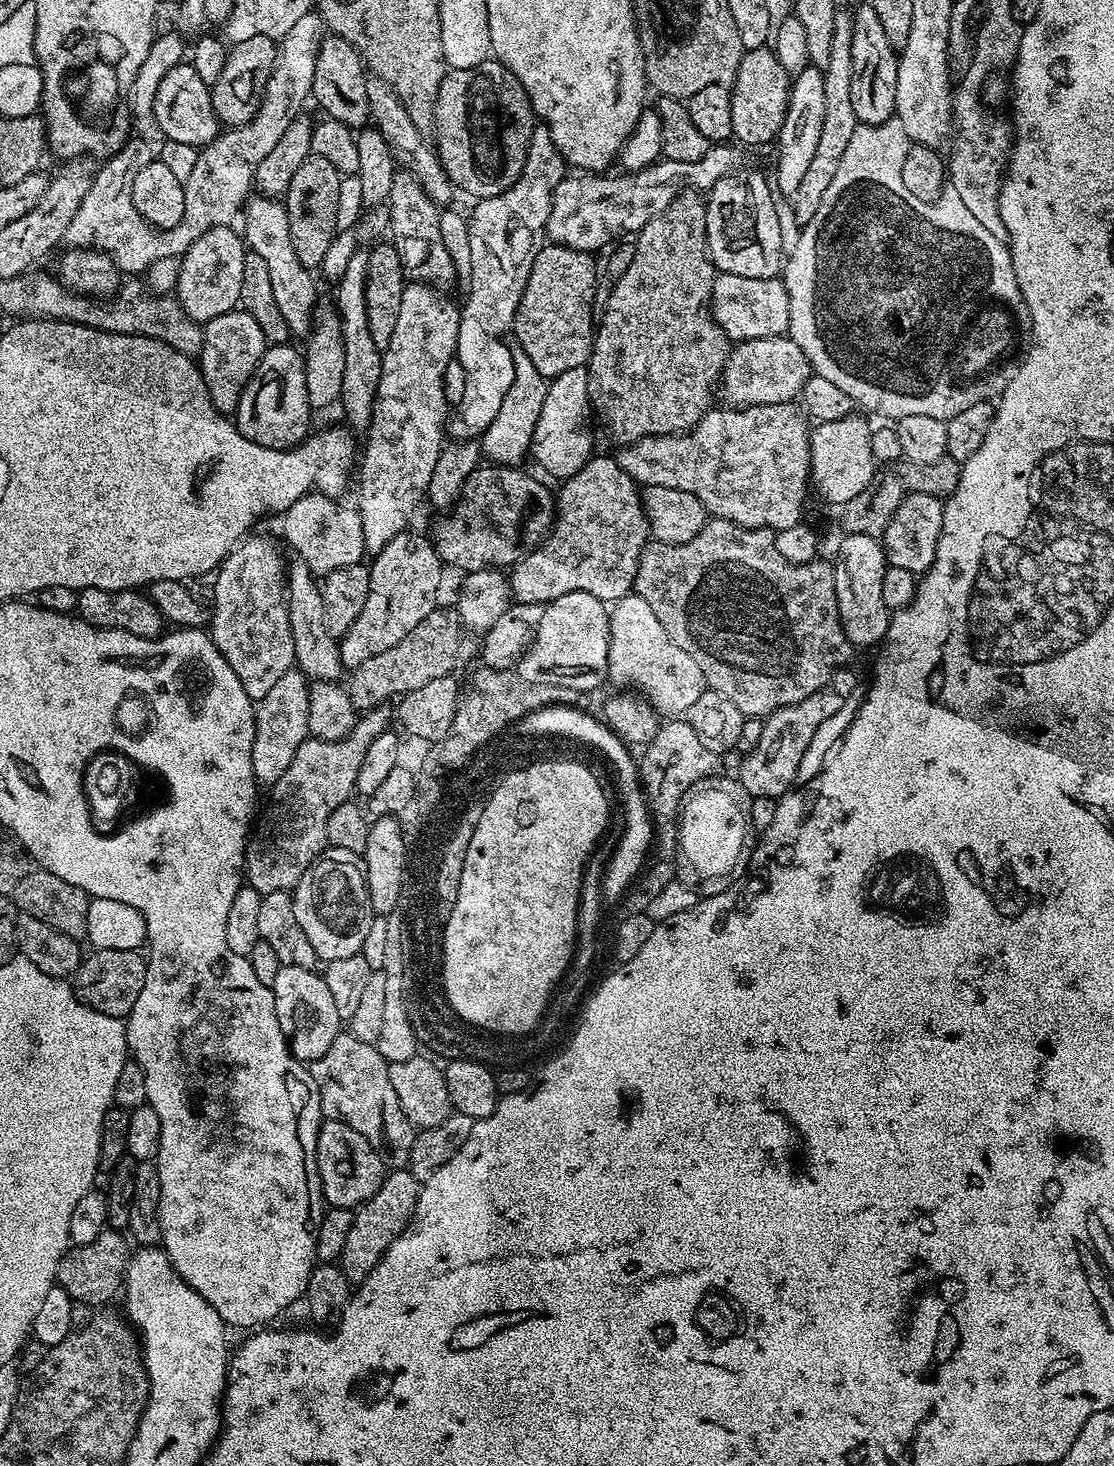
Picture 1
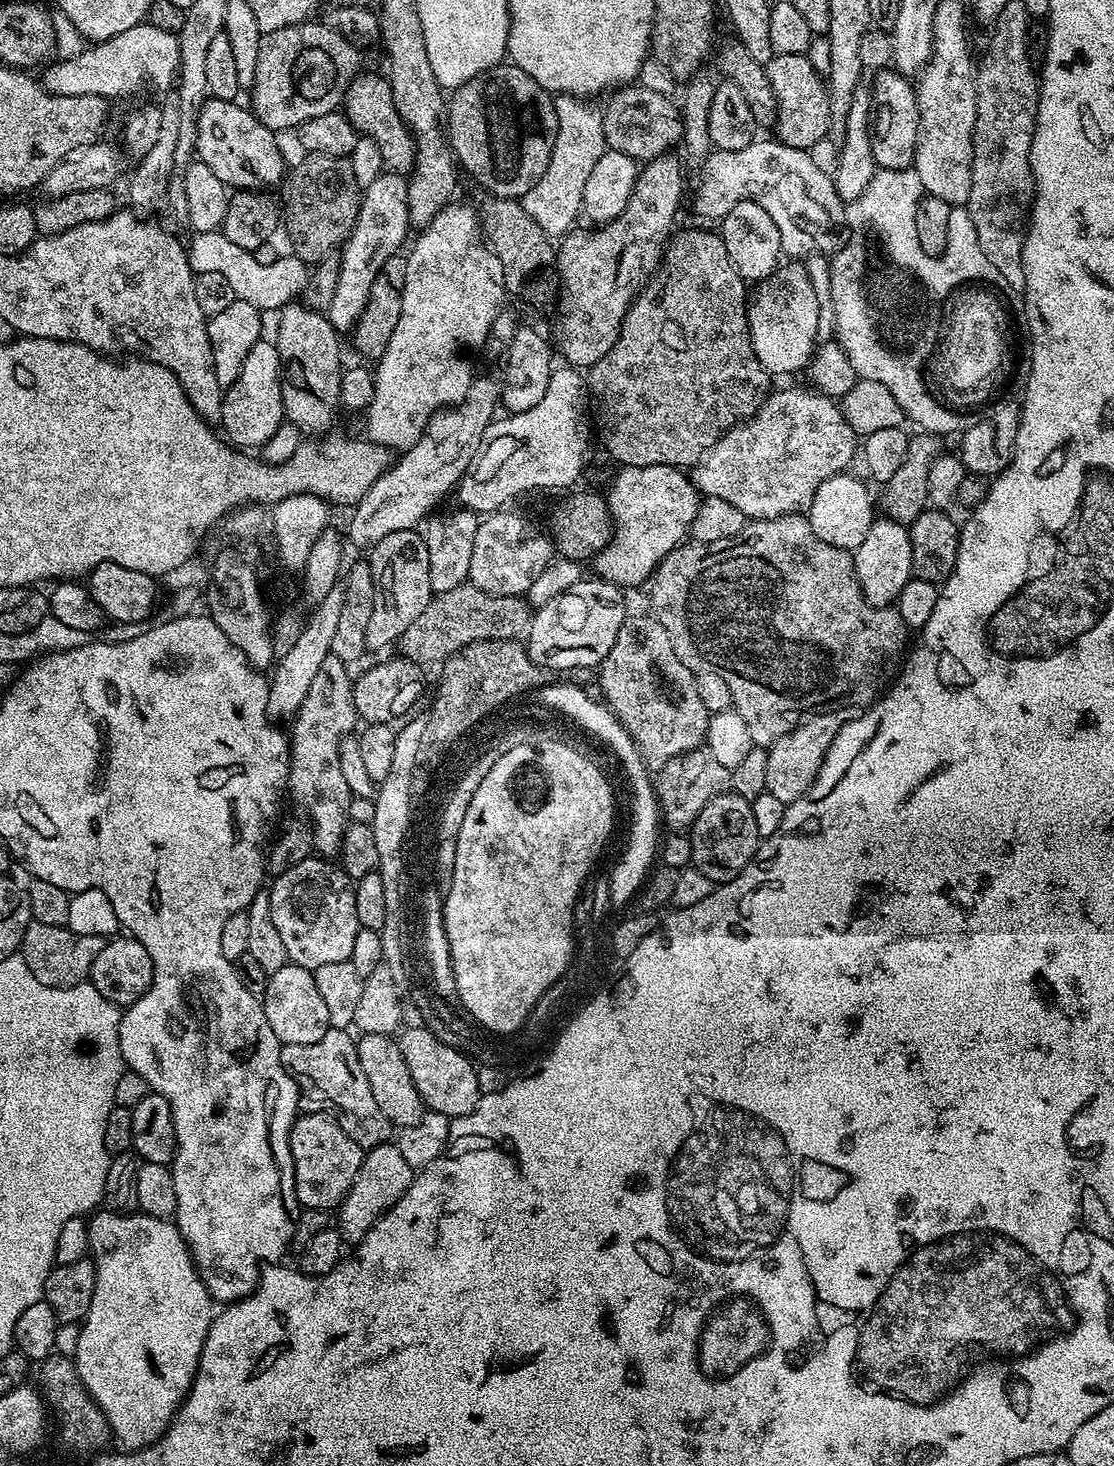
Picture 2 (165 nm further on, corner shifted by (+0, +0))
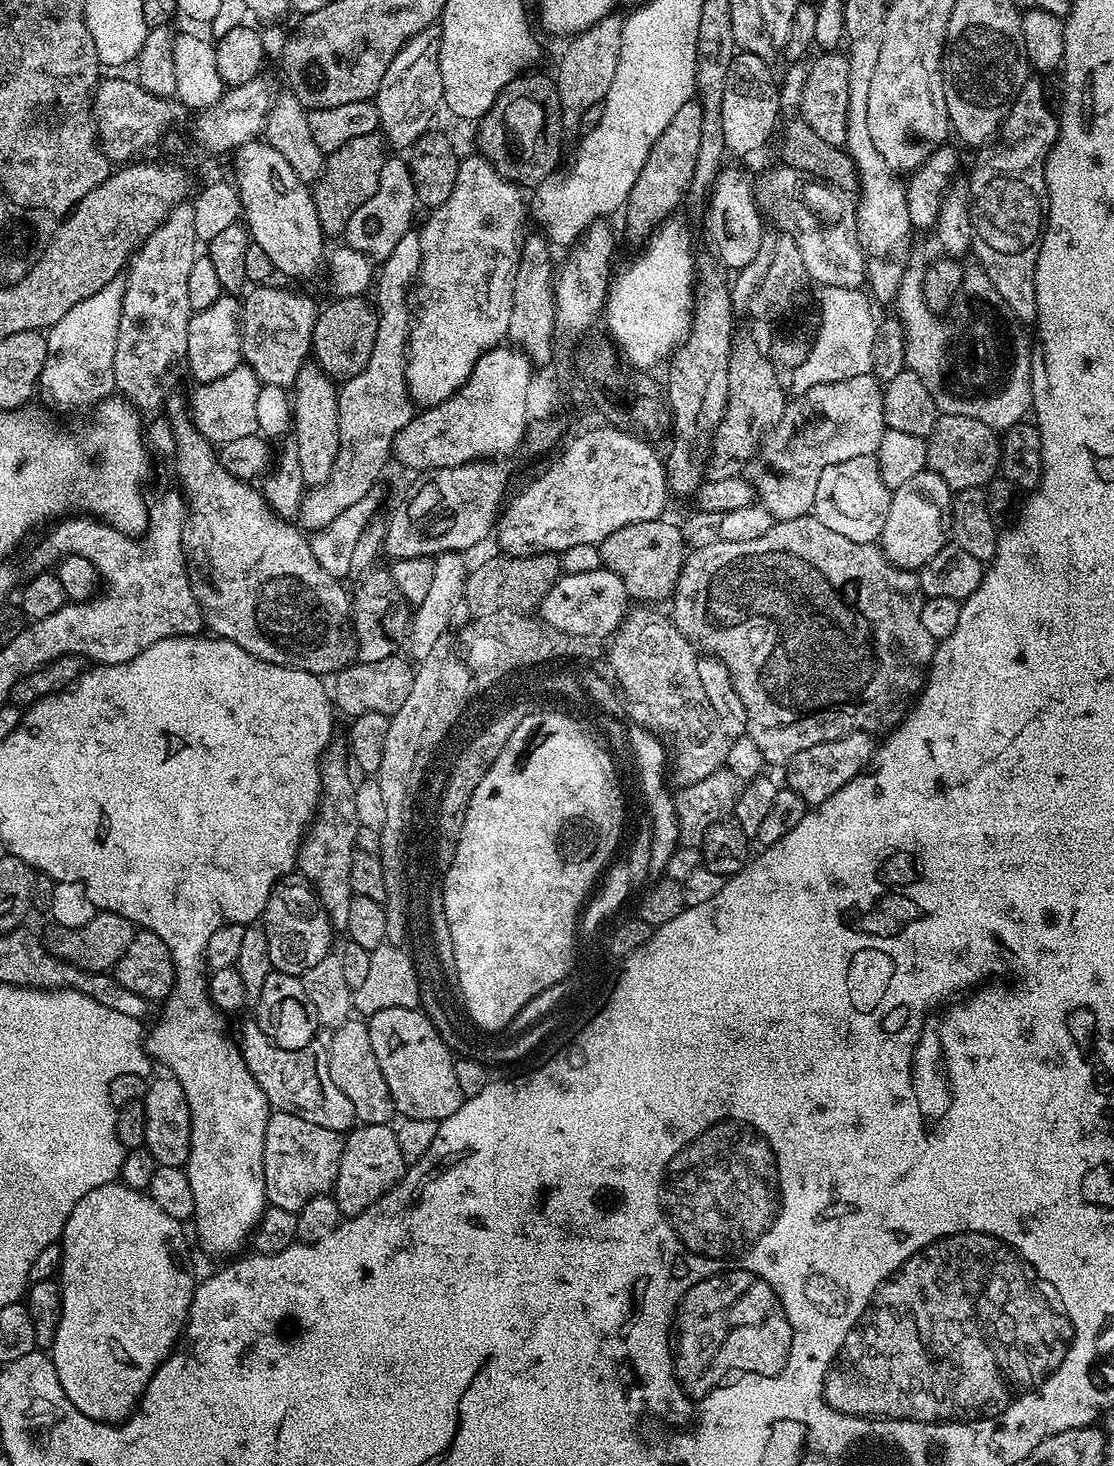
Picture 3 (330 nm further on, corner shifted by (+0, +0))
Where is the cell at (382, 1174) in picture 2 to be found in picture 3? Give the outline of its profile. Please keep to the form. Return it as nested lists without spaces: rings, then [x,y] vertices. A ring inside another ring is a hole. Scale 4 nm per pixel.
[[[360,1124],[353,1127],[343,1137],[343,1141],[342,1162],[338,1166],[334,1198],[338,1202],[341,1217],[347,1218],[365,1212],[398,1184],[405,1174],[406,1161],[402,1158],[402,1150],[398,1150],[395,1131],[386,1124]]]

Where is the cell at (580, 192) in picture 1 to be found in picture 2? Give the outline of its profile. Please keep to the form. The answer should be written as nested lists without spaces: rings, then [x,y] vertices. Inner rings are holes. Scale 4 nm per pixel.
[[[757,138],[742,150],[714,150],[699,172],[698,215],[720,222],[738,202],[754,202],[774,218],[774,226],[778,226],[780,235],[780,250],[785,257],[832,254],[846,239],[845,201],[838,194],[835,179],[816,164],[811,151],[786,146],[775,138]]]

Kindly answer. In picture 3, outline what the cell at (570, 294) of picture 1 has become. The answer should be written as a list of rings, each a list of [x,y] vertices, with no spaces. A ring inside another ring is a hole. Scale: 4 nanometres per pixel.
[[[693,98],[686,101],[684,105],[674,113],[672,119],[662,130],[658,142],[650,150],[646,158],[646,166],[642,166],[642,174],[638,174],[638,182],[634,182],[634,190],[630,190],[628,203],[623,209],[622,217],[628,223],[628,232],[632,236],[647,237],[649,233],[660,227],[665,220],[673,215],[672,212],[684,200],[684,191],[687,193],[692,186],[694,178],[694,166],[698,166],[698,149],[702,143],[702,106],[699,99]]]

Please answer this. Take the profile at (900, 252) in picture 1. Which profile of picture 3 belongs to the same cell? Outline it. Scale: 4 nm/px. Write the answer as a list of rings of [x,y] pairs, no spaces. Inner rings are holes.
[[[978,266],[964,268],[964,277],[956,299],[948,311],[937,315],[924,301],[922,280],[915,271],[904,273],[900,289],[894,301],[894,316],[904,327],[906,368],[922,380],[934,400],[934,406],[940,414],[956,414],[962,418],[974,418],[986,426],[1003,430],[1021,423],[1024,415],[1029,415],[1032,406],[1032,357],[1034,355],[1030,336],[1023,332],[1021,321],[1012,315],[1012,311],[1002,302],[1002,296],[994,290],[990,278]]]

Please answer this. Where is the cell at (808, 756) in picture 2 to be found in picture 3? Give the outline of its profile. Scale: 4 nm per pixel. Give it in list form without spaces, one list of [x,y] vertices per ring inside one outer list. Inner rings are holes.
[[[851,732],[840,740],[834,742],[818,742],[818,746],[809,746],[807,750],[801,750],[794,754],[786,765],[788,780],[786,787],[794,790],[803,798],[805,805],[815,806],[826,802],[842,786],[846,786],[857,774],[867,769],[872,755],[876,753],[878,744],[871,732]]]

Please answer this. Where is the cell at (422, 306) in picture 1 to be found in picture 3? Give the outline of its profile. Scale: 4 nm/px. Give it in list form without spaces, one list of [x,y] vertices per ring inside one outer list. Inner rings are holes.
[[[465,155],[450,198],[427,213],[428,221],[419,229],[422,242],[422,266],[418,277],[420,309],[415,309],[412,333],[408,335],[406,382],[413,405],[435,408],[446,402],[446,398],[468,382],[480,355],[497,347],[507,337],[510,306],[514,306],[514,278],[526,235],[526,200],[520,195],[521,189],[502,178],[485,156]]]

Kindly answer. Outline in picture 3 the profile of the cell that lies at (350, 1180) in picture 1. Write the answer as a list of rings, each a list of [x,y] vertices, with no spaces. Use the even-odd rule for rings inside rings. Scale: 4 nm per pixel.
[[[273,1111],[266,1126],[264,1143],[264,1185],[268,1204],[273,1208],[299,1212],[310,1198],[329,1195],[335,1189],[344,1141],[341,1133],[314,1126],[298,1114]]]

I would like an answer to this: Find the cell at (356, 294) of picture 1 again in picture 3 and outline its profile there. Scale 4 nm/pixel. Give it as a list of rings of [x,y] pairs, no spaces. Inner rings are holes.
[[[392,154],[385,159],[382,174],[378,174],[378,190],[374,190],[358,210],[354,210],[354,218],[350,218],[342,237],[345,245],[361,251],[373,262],[383,262],[393,252],[394,246],[398,246],[399,240],[414,228],[412,219],[416,216],[418,201],[412,170],[407,159],[399,160],[396,156],[399,155]]]

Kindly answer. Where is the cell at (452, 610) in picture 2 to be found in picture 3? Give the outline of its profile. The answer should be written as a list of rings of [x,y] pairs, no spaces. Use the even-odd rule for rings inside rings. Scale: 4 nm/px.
[[[537,552],[534,556],[506,556],[495,554],[489,560],[484,560],[480,565],[473,567],[468,573],[468,580],[465,586],[469,589],[469,598],[471,606],[475,609],[474,616],[477,612],[486,614],[497,610],[508,608],[508,605],[520,605],[520,608],[526,614],[534,613],[536,607],[542,602],[542,598],[549,592],[549,585],[554,585],[562,575],[559,555],[550,552]]]

